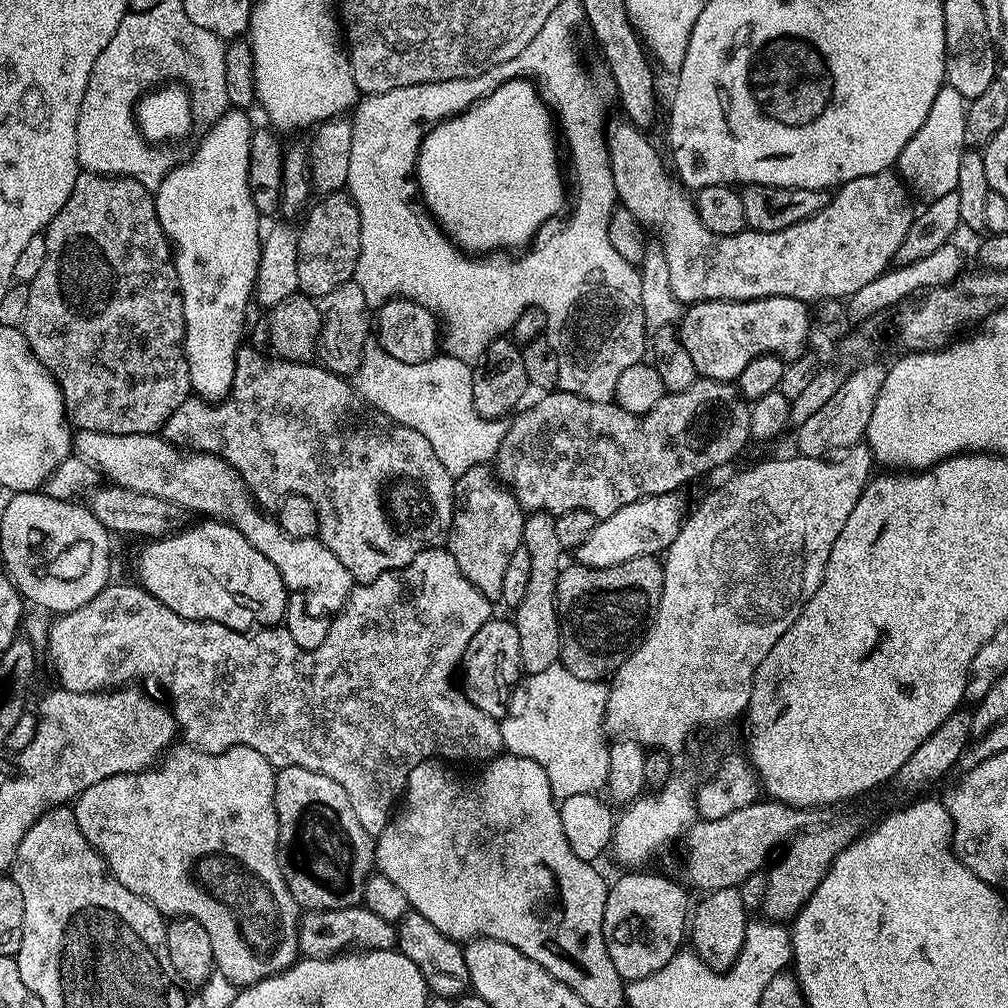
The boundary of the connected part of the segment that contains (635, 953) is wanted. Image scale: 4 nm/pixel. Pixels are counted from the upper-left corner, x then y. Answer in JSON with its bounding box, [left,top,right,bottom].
[604,874,690,982]

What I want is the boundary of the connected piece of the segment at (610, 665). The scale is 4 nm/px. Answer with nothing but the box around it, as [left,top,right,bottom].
[556,554,664,682]

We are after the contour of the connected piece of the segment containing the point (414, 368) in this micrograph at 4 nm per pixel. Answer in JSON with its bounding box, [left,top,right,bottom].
[354,346,509,478]

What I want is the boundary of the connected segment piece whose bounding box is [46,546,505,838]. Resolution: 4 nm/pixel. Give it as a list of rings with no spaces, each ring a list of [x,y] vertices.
[[[433,546],[425,552],[420,552],[409,564],[395,568],[392,572],[382,574],[378,578],[364,582],[364,585],[353,587],[344,603],[344,609],[331,617],[326,642],[318,646],[313,652],[306,652],[299,648],[290,638],[287,628],[283,626],[269,626],[250,632],[239,632],[230,626],[222,626],[218,622],[209,620],[191,620],[182,618],[170,610],[158,598],[151,596],[139,583],[116,584],[109,583],[107,588],[94,597],[86,606],[78,606],[78,610],[66,612],[55,617],[47,629],[46,645],[48,644],[48,660],[56,671],[59,687],[71,692],[106,692],[119,690],[129,682],[140,682],[143,676],[153,676],[158,683],[164,684],[168,696],[172,699],[171,711],[176,717],[179,731],[188,738],[193,749],[209,752],[217,756],[219,752],[228,752],[238,745],[246,746],[250,750],[258,750],[262,758],[271,762],[272,767],[279,770],[300,766],[318,774],[326,774],[346,790],[346,798],[350,798],[350,806],[354,806],[354,814],[358,814],[358,822],[362,822],[362,830],[366,830],[374,838],[388,825],[394,815],[398,801],[403,797],[410,778],[410,770],[418,766],[423,760],[481,760],[487,762],[496,759],[505,751],[504,738],[500,729],[500,721],[482,714],[474,702],[464,693],[458,683],[458,669],[461,667],[466,646],[470,646],[470,638],[482,630],[487,620],[493,619],[493,601],[487,600],[480,591],[458,570],[458,562],[444,546]]]

